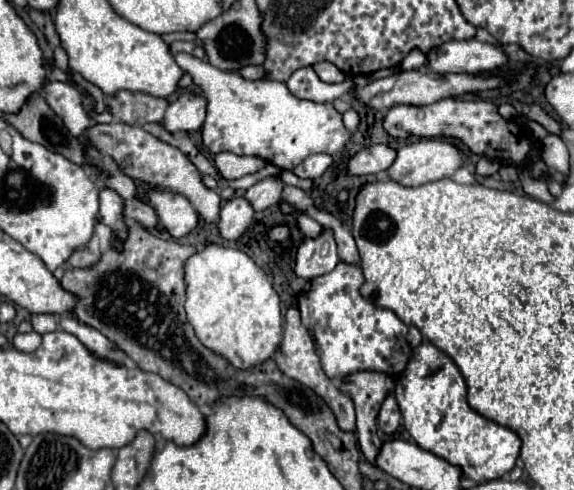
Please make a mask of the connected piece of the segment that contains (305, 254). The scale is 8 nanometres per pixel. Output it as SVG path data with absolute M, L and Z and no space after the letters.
M331 232L321 234L315 240L305 240L297 246L297 260L295 260L295 274L301 278L317 278L329 274L339 264L337 244Z

